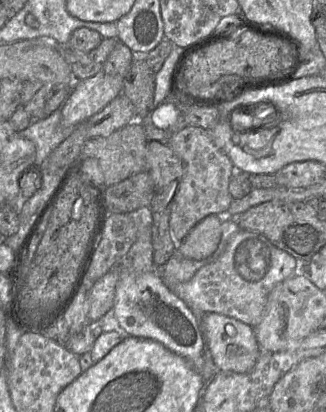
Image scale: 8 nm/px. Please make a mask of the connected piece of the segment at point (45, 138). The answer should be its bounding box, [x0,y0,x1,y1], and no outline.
[19,105,76,167]

